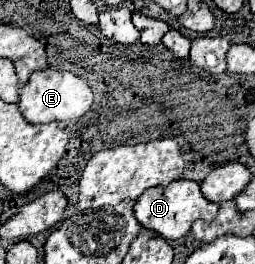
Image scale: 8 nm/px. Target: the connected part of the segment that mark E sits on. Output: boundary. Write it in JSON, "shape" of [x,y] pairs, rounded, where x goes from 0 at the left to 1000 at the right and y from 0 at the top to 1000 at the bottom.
{"shape":[[[153,265],[129,273],[114,311],[75,333],[75,417],[122,470],[184,470],[208,455],[302,455],[318,447],[365,394],[365,348],[349,318],[294,288],[286,273],[247,265]]]}

